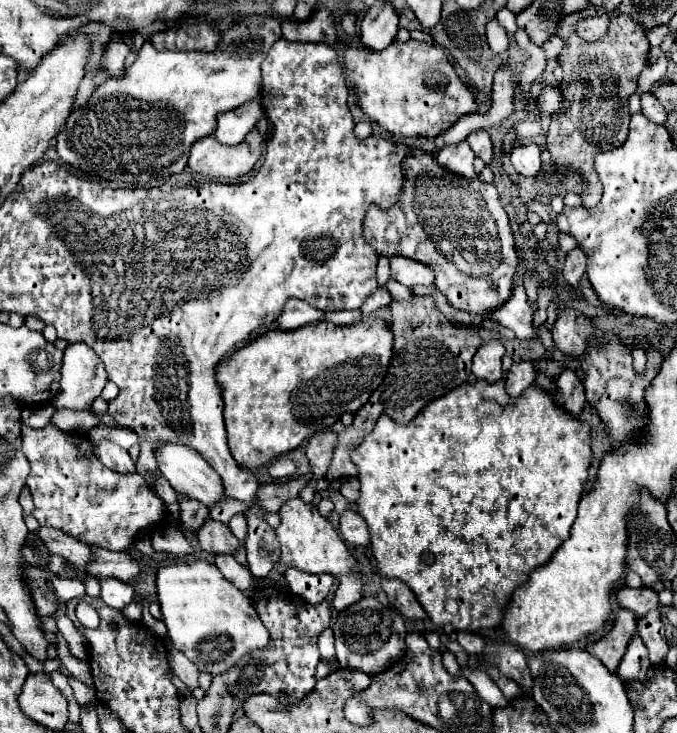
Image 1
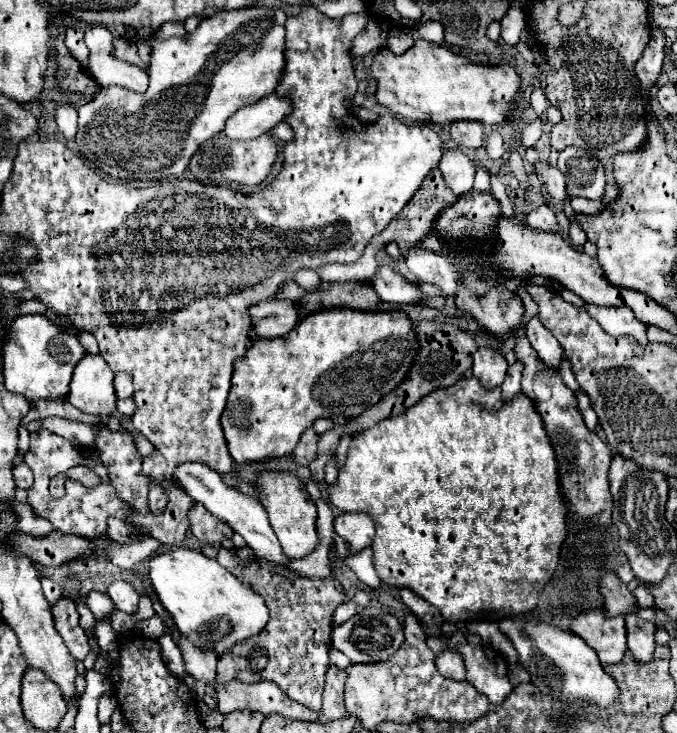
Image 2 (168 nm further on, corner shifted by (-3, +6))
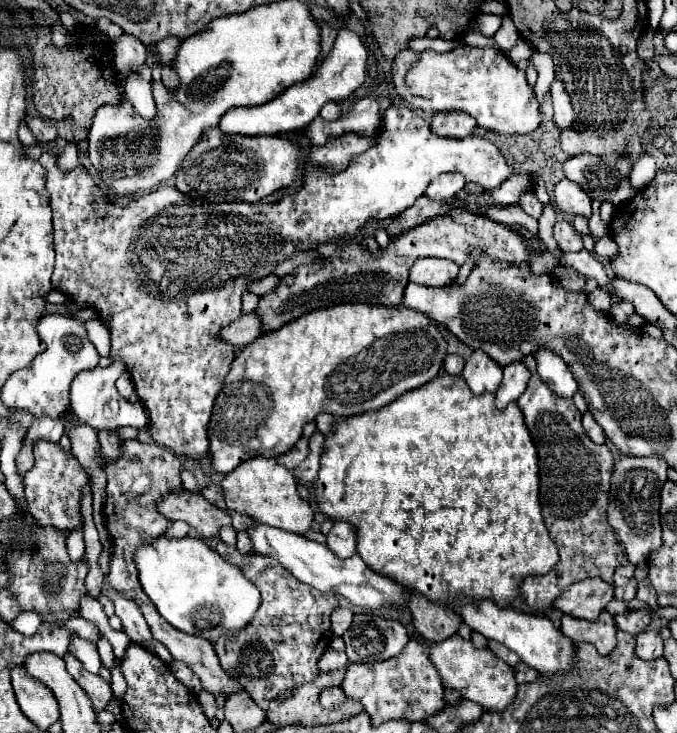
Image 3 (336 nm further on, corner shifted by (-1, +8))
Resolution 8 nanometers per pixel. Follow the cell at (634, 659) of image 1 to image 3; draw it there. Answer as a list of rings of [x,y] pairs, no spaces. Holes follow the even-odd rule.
[[[632,609],[628,613],[614,615],[614,621],[616,621],[618,629],[622,629],[622,631],[626,631],[630,635],[638,635],[648,627],[652,615],[654,615],[652,609]]]

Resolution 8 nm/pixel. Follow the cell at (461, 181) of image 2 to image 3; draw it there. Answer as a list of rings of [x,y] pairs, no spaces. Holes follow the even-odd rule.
[[[440,175],[428,185],[424,195],[434,201],[446,201],[446,199],[452,199],[464,185],[466,181],[462,179],[462,175]]]

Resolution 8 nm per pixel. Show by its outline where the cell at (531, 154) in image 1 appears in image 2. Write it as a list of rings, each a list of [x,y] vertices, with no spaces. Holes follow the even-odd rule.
[[[536,161],[534,167],[536,167],[536,173],[540,175],[540,179],[544,181],[546,191],[548,191],[554,199],[566,199],[566,197],[568,197],[566,185],[564,185],[564,175],[562,175],[556,167],[552,167],[552,165],[546,163],[546,161]]]

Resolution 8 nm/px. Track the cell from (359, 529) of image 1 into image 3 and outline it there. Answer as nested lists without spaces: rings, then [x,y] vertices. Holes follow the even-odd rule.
[[[334,523],[330,533],[326,535],[326,547],[338,557],[338,559],[348,559],[352,557],[354,551],[354,527],[350,523]]]

